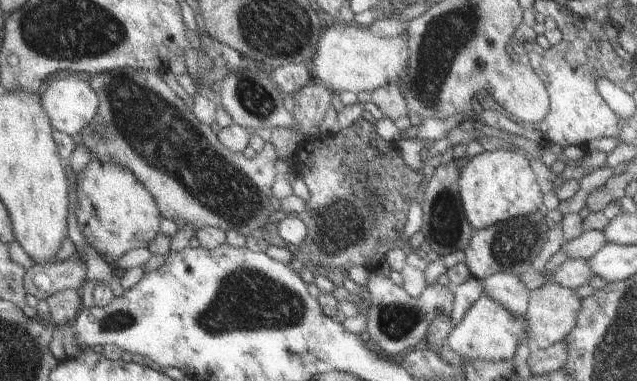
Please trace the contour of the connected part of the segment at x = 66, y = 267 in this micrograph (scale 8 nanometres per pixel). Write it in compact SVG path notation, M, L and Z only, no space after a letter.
M73 251L66 259L56 263L32 263L24 271L22 286L37 301L44 301L51 294L73 288L79 290L86 282L86 266L78 253Z

